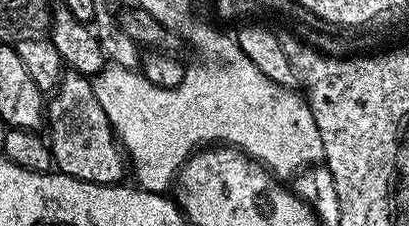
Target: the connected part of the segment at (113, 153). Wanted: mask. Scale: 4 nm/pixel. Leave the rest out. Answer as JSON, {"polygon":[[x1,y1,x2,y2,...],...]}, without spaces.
{"polygon":[[68,73,60,80,46,103,46,138,55,170,61,175,98,185,119,184,126,175,126,156,102,105,98,105,89,76]]}

